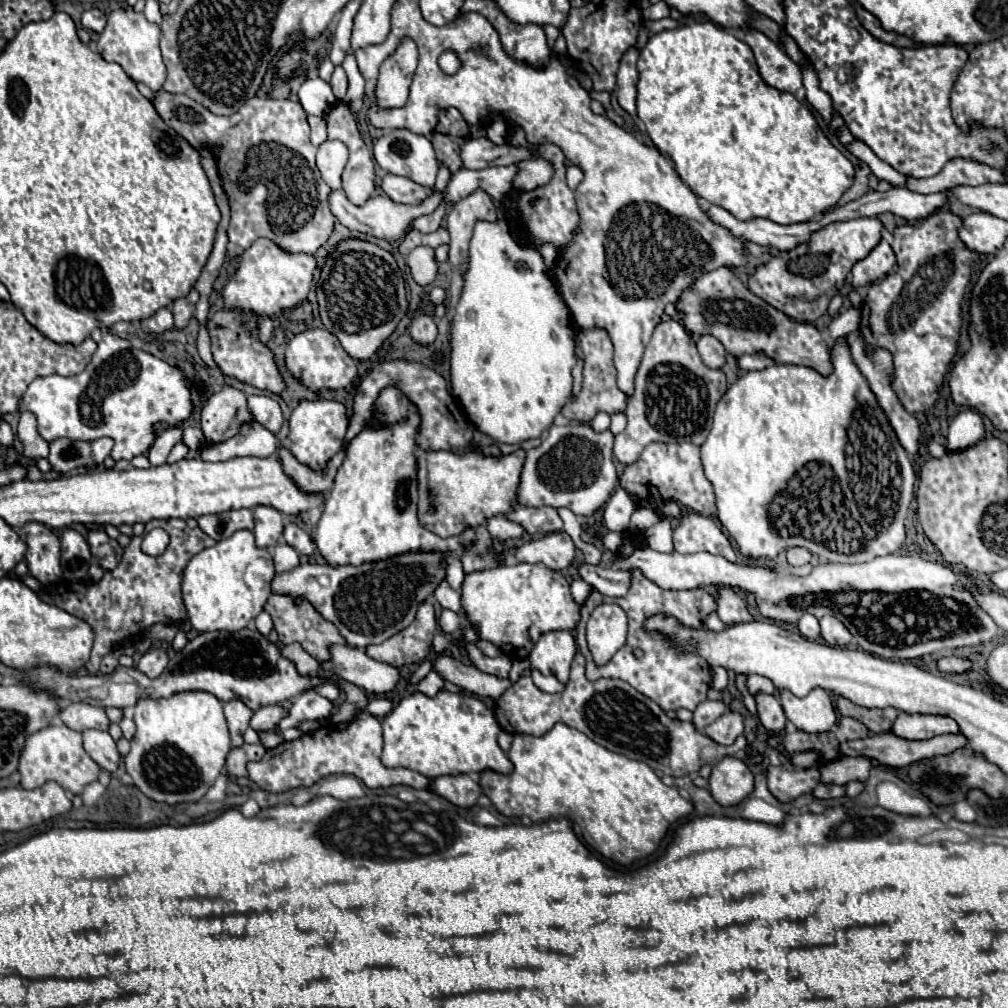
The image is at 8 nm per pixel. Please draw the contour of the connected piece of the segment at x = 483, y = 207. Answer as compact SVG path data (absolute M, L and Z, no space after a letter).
M477 190L471 196L453 204L447 216L447 230L451 236L449 262L453 266L463 266L469 262L469 242L479 220L497 222L493 200L483 190Z

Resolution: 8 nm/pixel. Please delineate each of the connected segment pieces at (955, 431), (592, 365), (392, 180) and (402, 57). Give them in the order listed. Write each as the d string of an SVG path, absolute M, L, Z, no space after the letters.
M963 410L959 412L951 424L947 434L947 448L951 452L971 448L985 436L985 422L977 410Z
M583 330L579 332L579 340L581 340L581 350L583 350L583 388L581 392L575 396L571 396L571 400L563 406L561 414L569 420L577 420L577 422L591 422L591 418L605 410L609 414L613 414L615 410L625 410L625 394L619 390L617 386L617 372L613 366L613 344L609 340L609 336L605 334L605 330Z
M387 174L383 178L381 188L391 200L401 202L401 204L419 204L421 200L425 200L433 192L431 188L417 186L415 182L409 182L407 178L401 178L395 174Z
M403 38L397 50L381 64L375 102L383 110L403 108L409 98L409 86L417 68L419 52L413 38Z

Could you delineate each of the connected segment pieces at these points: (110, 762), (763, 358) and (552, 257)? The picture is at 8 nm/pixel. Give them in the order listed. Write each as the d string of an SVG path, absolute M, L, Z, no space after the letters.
M85 730L83 732L83 748L101 768L105 768L109 772L117 770L121 756L119 756L115 740L109 736L109 732Z
M753 352L753 354L739 356L739 368L741 370L765 370L773 364L775 364L775 360L769 358L765 352Z
M544 244L538 248L538 251L542 255L547 267L555 267L561 254L559 248L557 248L554 244Z

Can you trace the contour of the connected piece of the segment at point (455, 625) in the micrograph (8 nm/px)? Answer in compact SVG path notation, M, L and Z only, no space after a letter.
M443 610L439 616L439 626L445 634L457 634L459 632L459 618L451 610Z

